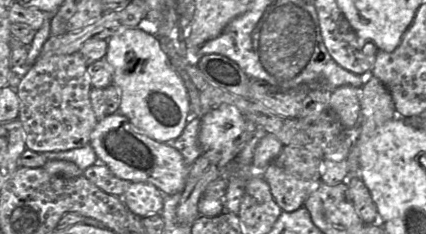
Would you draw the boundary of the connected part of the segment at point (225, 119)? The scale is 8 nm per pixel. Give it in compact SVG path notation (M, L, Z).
M222 104L200 119L199 143L203 152L230 146L244 131L246 117L235 106Z

